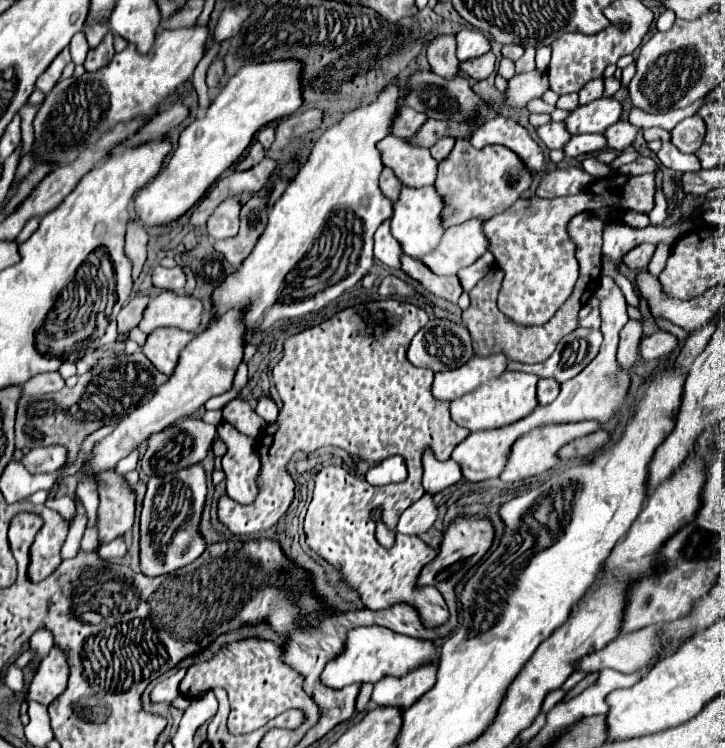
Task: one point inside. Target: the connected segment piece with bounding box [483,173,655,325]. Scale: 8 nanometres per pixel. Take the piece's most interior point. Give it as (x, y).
(530, 243)

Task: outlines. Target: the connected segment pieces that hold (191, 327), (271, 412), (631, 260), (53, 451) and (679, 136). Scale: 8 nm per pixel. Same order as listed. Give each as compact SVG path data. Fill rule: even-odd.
M163 291L159 297L149 301L139 329L145 335L151 335L159 327L177 327L189 333L197 333L201 329L201 313L203 305L199 299Z
M261 397L259 399L259 403L257 403L257 415L261 417L261 419L265 419L267 423L273 423L275 419L277 419L277 405L275 405L275 401L273 399L269 399L269 397Z
M639 245L639 247L631 249L631 251L623 257L623 263L625 263L631 271L643 271L643 269L647 269L653 253L655 253L655 245Z
M51 445L51 447L31 449L21 461L31 473L51 473L67 463L67 447Z
M699 115L679 121L671 131L671 143L681 153L695 153L703 143L703 137L705 137L705 123Z

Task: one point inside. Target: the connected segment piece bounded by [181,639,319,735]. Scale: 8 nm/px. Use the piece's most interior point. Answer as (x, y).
(267, 687)

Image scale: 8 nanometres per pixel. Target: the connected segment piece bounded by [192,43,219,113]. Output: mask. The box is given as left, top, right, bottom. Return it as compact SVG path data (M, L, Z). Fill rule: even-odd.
M211 43L209 45L209 51L207 51L207 55L199 61L197 67L195 68L192 84L197 91L198 94L198 103L199 103L199 112L204 112L210 105L211 101L208 98L208 87L206 85L206 73L207 69L211 65L211 61L213 61L213 57L219 53L219 45L215 45L215 43Z

